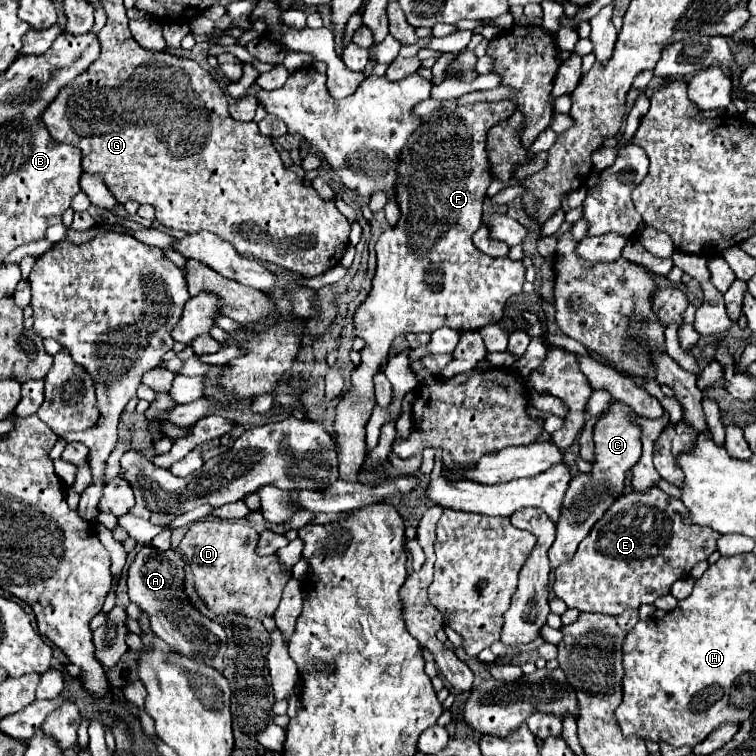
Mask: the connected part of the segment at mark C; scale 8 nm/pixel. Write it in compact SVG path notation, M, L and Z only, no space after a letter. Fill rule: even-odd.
M614 401L608 405L608 411L602 413L594 425L594 443L596 443L596 459L592 473L582 473L570 481L570 487L562 501L562 517L556 525L556 541L548 549L550 567L556 569L560 563L568 563L578 543L590 533L590 527L604 515L604 511L614 503L616 497L622 495L622 487L626 481L626 471L638 463L642 453L640 435L642 429L636 423L638 415L632 407L622 401Z

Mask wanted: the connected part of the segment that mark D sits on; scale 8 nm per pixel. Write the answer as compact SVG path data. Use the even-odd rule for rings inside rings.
M196 521L186 531L180 549L194 575L196 595L214 615L242 615L256 621L274 617L282 599L282 589L290 581L292 573L284 571L278 555L258 555L256 545L258 533L254 527L240 521Z

